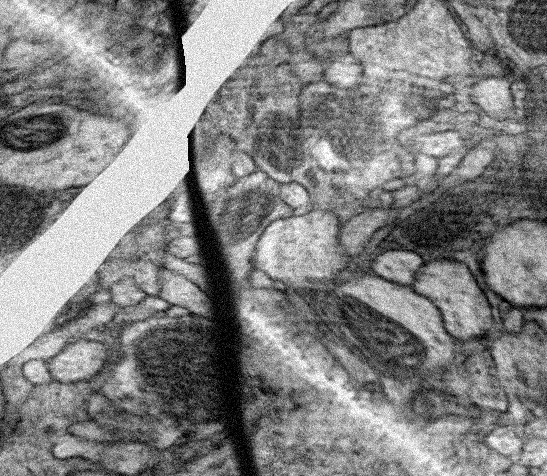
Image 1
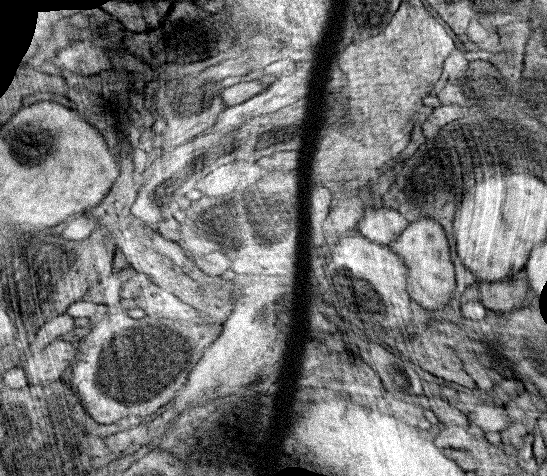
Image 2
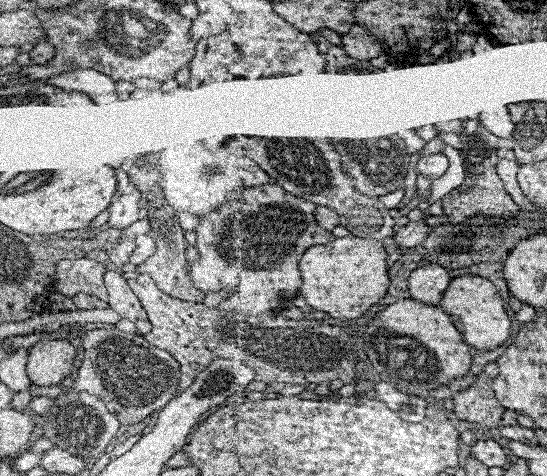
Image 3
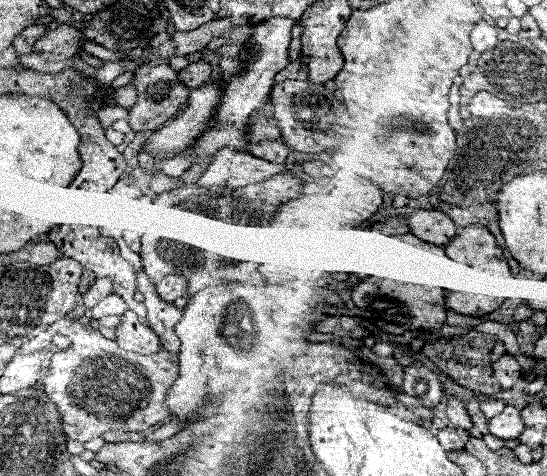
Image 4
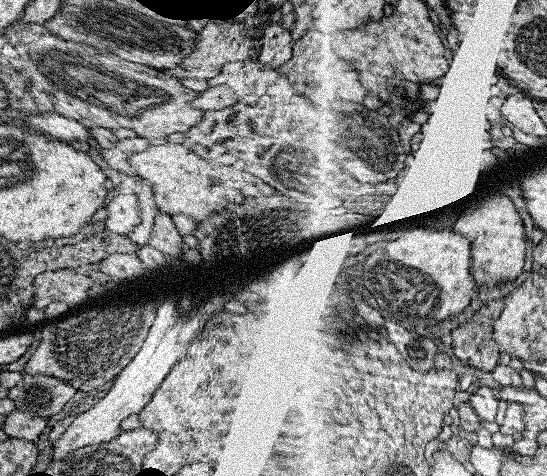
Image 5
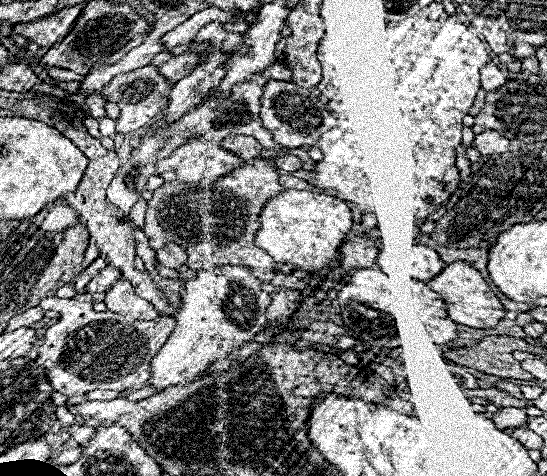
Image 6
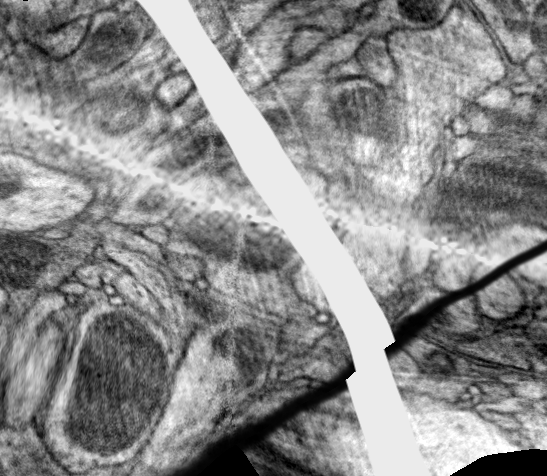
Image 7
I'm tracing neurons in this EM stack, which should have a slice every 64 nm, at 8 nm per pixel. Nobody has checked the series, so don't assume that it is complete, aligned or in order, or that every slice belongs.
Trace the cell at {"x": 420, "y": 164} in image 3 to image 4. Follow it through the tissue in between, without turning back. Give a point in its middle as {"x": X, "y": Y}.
{"x": 486, "y": 104}

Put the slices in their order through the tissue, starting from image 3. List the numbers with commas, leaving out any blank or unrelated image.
3, 5, 1, 7, 2, 6, 4

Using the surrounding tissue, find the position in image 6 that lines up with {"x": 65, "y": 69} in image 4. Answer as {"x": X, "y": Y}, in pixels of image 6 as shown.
{"x": 41, "y": 93}

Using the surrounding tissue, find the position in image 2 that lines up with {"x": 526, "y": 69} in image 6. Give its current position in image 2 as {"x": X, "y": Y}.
{"x": 488, "y": 48}

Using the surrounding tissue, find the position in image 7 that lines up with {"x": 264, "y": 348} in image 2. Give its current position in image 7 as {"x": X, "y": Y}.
{"x": 225, "y": 378}

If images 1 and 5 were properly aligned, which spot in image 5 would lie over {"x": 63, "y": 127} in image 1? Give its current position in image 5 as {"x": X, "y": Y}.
{"x": 26, "y": 158}

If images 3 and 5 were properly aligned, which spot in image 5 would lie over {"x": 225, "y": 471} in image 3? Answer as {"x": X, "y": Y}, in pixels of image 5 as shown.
{"x": 193, "y": 428}

